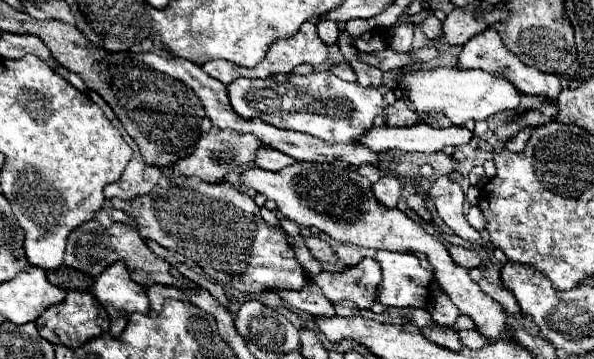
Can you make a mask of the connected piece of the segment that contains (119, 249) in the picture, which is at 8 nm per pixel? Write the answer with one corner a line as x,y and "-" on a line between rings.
87,222
87,224
79,226
75,232
71,232
71,236
67,240
67,250
65,250
65,264
67,266
71,266
71,268
75,268
83,274
89,274
89,276
99,276
103,270
107,270
117,260
125,262
131,278
141,286
163,284
163,286
173,286
173,288
179,288
179,290
185,290
185,288
191,286
191,282
187,278
183,278
183,276
175,278
171,274
169,262
155,256
147,248
147,244
139,236
139,232
133,230
131,224
115,222
111,228
105,228
99,222

